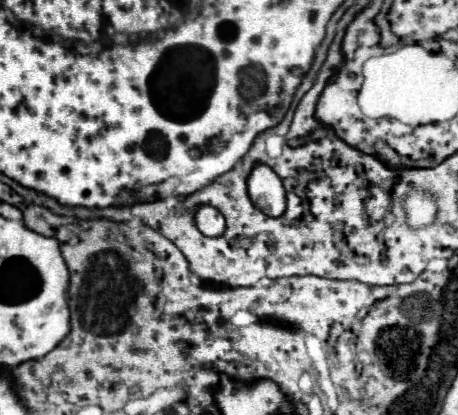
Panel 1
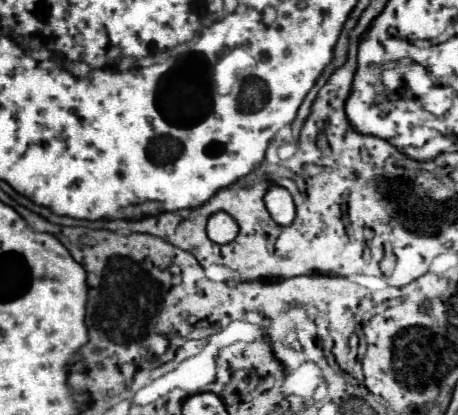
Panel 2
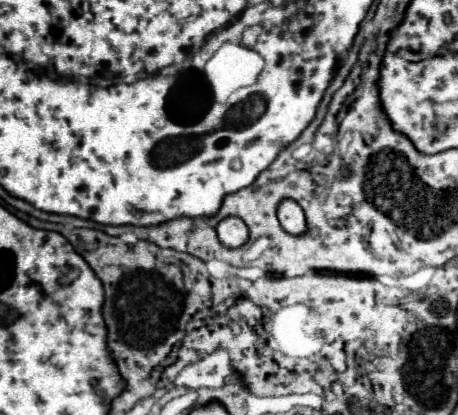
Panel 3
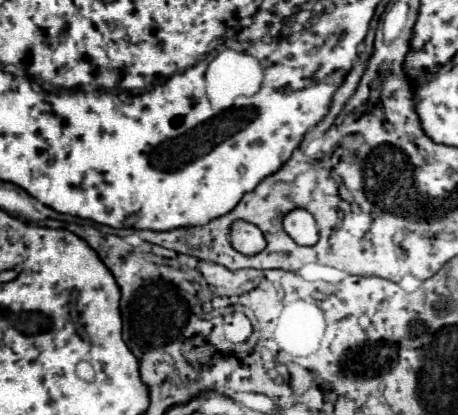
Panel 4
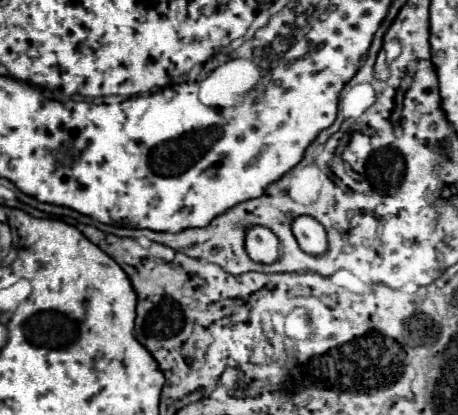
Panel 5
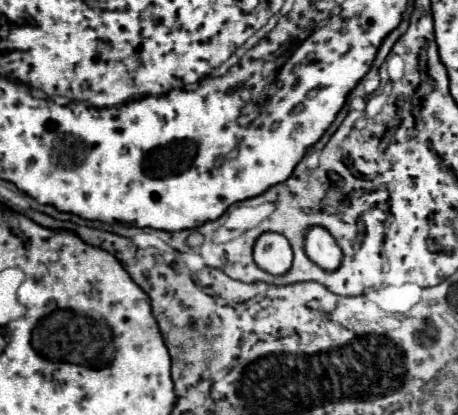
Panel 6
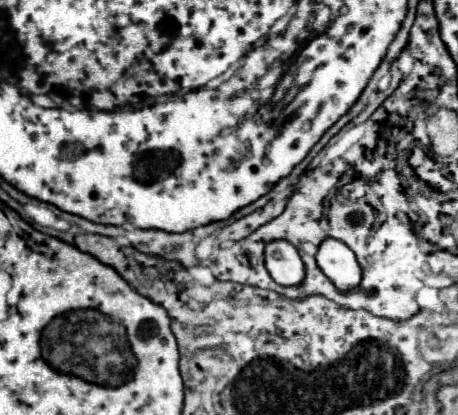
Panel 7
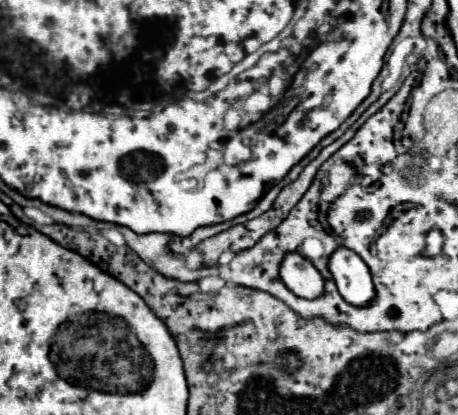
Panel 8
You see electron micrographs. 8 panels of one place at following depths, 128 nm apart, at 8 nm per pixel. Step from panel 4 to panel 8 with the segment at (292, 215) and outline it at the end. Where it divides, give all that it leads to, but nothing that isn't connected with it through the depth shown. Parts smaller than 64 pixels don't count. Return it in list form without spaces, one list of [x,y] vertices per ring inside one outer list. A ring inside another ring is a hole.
[[[338,248],[330,256],[328,268],[334,274],[338,290],[346,302],[360,308],[372,304],[372,300],[376,298],[372,276],[368,266],[356,252],[348,248]]]

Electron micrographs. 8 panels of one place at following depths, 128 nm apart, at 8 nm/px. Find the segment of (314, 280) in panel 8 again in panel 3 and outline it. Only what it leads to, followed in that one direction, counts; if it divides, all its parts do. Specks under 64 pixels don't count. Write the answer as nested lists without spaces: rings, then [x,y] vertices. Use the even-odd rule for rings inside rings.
[[[230,216],[230,218],[224,218],[218,226],[218,238],[224,246],[228,248],[240,248],[244,246],[248,240],[250,240],[250,232],[248,232],[248,226],[236,218],[236,216]]]

